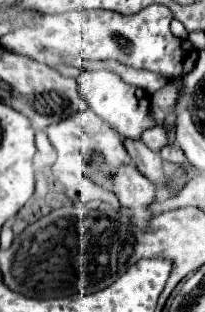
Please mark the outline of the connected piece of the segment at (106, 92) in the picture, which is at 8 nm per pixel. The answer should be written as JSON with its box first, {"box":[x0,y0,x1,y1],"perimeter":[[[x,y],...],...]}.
{"box":[77,71,157,139],"perimeter":[[[81,71],[77,83],[79,83],[79,93],[87,101],[89,109],[93,109],[103,121],[107,121],[111,127],[115,127],[121,137],[139,139],[145,129],[157,125],[149,117],[149,105],[151,105],[149,93],[135,85],[125,83],[117,73],[113,73],[113,71]]]}

